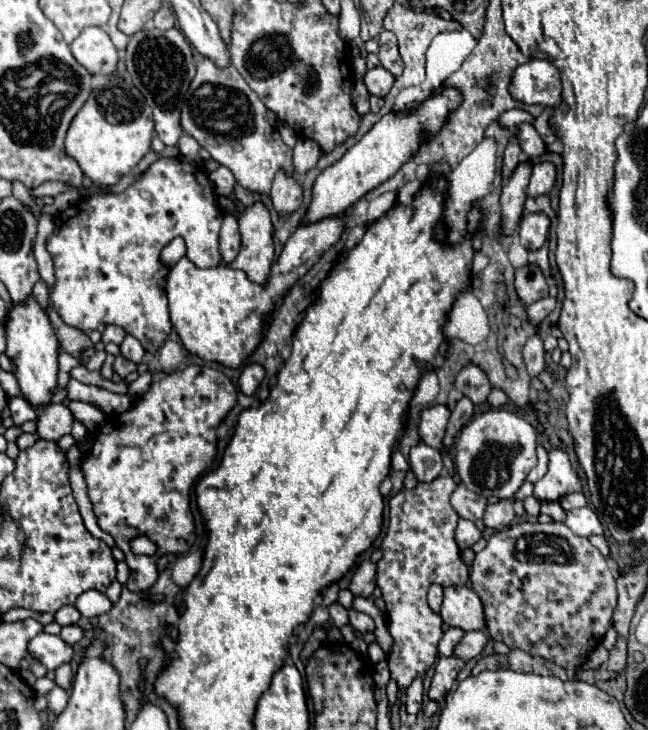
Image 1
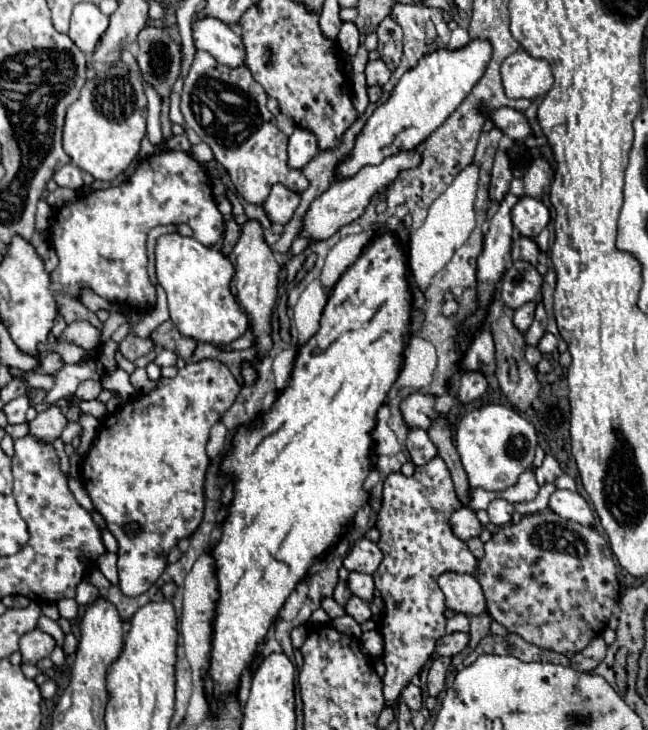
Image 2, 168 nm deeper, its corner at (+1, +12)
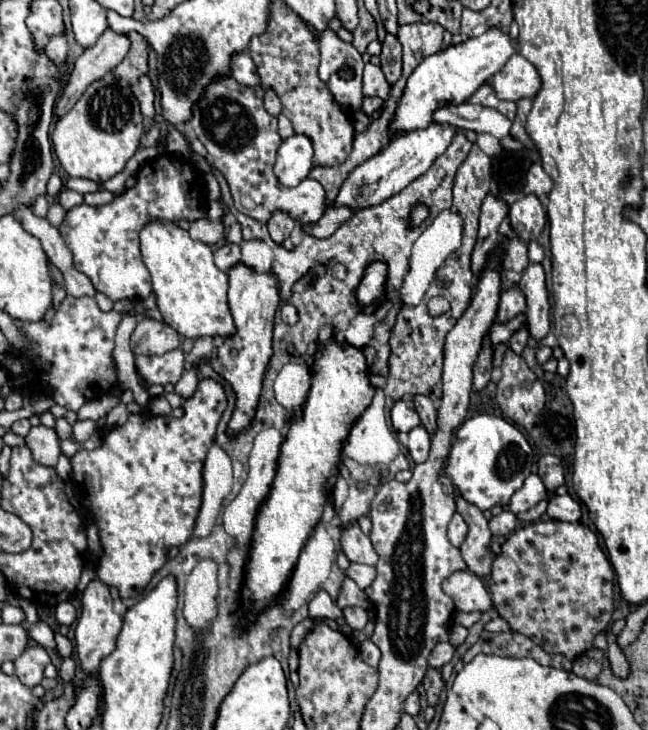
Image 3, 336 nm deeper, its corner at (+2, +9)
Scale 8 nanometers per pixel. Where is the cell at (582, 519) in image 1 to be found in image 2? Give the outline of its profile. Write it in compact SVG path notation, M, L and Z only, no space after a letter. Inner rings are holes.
M556 490L550 496L550 510L556 512L558 516L578 522L582 526L592 526L594 524L594 514L588 506L588 502L578 494L570 490Z

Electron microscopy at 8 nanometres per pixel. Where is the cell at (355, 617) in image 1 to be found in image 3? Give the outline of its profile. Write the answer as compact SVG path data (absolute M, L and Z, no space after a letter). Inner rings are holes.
M347 607L343 609L343 617L345 617L345 623L357 631L361 631L367 623L367 613L363 607Z

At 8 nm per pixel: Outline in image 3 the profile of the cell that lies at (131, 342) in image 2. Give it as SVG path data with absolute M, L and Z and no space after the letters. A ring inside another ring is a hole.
M143 317L131 335L131 351L135 355L163 355L177 347L177 331L173 331L173 327L163 321L155 321L149 317Z

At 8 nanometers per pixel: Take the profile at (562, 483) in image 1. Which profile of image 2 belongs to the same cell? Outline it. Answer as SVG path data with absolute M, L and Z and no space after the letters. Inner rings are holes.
M546 456L544 458L544 464L540 466L540 468L536 468L536 480L538 480L538 484L540 486L544 486L546 482L554 482L560 474L562 474L562 468L560 468L560 464L558 464L558 460L554 458L554 456Z

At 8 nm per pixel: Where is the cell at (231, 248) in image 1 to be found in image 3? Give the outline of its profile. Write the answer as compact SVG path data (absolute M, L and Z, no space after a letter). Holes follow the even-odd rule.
M225 243L223 247L217 249L215 253L215 265L221 269L221 271L229 271L229 267L235 267L237 263L241 261L241 249L239 245L233 245L233 243Z

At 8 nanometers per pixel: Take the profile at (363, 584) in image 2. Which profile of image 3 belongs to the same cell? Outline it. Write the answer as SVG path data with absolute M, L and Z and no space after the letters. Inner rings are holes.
M351 563L349 569L345 571L345 575L351 577L361 589L367 589L375 579L375 567L363 565L363 563Z

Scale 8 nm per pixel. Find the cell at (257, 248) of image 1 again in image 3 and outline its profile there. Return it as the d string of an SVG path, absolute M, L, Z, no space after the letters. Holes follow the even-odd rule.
M243 263L235 265L229 271L229 309L235 319L235 335L231 337L215 337L213 351L207 357L209 365L231 385L235 391L235 411L227 425L229 435L237 435L249 427L253 415L257 411L259 393L263 385L263 373L273 355L271 339L273 339L273 317L279 307L279 289L275 287L277 279L273 273L255 273Z

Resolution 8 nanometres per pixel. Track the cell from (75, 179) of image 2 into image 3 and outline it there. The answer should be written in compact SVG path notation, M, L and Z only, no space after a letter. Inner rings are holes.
M69 177L67 179L67 187L71 191L77 191L77 193L95 193L95 191L103 191L103 185L97 183L97 181L91 181L91 179L73 179Z

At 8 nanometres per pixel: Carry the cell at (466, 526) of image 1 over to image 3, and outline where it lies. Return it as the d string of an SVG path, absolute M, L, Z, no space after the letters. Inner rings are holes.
M455 513L449 523L449 541L455 547L461 547L461 543L465 541L465 535L467 535L467 523L463 521L463 517L459 513Z

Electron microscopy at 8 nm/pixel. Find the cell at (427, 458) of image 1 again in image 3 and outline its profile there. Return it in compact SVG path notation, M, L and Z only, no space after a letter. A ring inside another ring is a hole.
M423 425L415 427L409 431L409 455L415 463L423 463L429 455L429 445L431 445L431 435L427 433L427 429Z

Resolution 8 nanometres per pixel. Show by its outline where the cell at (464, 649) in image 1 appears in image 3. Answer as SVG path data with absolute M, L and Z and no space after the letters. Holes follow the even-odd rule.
M439 643L435 645L435 649L429 655L429 667L443 667L451 661L455 649L449 643Z

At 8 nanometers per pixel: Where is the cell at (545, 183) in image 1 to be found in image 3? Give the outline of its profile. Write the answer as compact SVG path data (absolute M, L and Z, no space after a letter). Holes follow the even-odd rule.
M531 165L529 173L527 173L527 185L523 187L523 193L533 193L533 195L541 197L541 195L549 195L551 187L553 187L553 181L543 171L543 167L541 165Z

